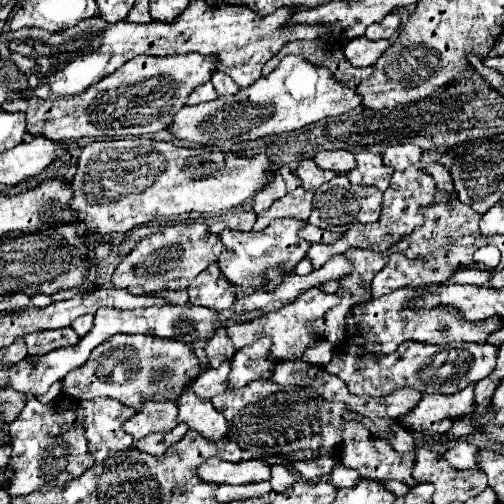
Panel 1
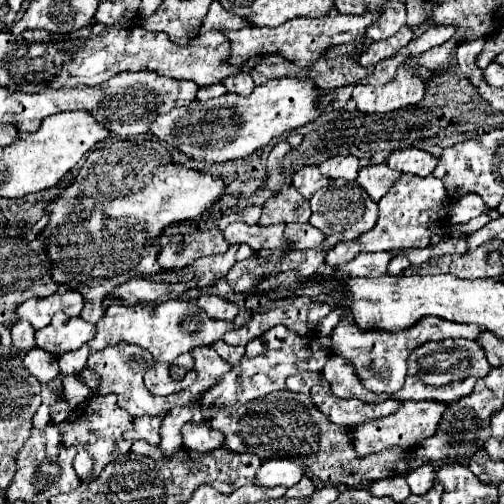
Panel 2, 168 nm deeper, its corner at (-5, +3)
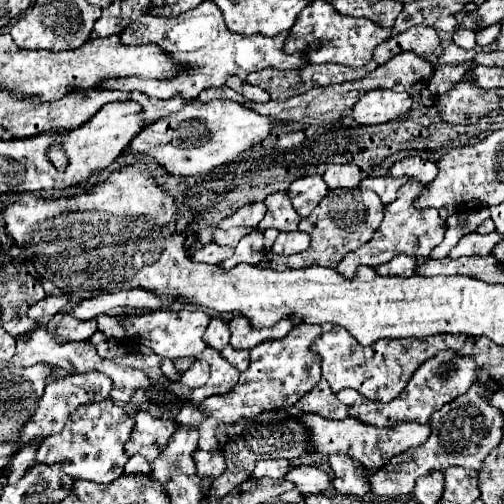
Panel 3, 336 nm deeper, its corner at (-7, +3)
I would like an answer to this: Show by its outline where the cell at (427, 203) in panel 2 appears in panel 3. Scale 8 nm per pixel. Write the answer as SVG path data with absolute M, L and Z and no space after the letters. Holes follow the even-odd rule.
M412 179L404 185L404 189L400 189L398 199L392 205L386 205L384 221L382 221L380 229L376 231L376 235L372 237L372 241L364 243L360 249L348 253L348 257L344 257L344 261L338 265L338 273L342 277L352 279L360 265L368 265L368 267L384 265L400 253L410 255L410 257L428 257L432 253L432 249L442 243L446 223L440 221L440 215L436 213L436 209L416 209L412 205L412 201L420 195L420 189L426 189L426 187Z

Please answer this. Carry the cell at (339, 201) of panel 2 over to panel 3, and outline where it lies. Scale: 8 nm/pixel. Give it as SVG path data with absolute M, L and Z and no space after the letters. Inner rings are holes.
M334 189L328 191L324 201L314 209L312 217L300 221L298 229L310 235L310 247L304 253L290 255L290 257L276 257L280 261L280 269L302 269L302 267L332 267L336 269L338 263L344 259L346 253L356 251L360 245L370 241L380 227L384 217L384 205L374 191L362 189Z

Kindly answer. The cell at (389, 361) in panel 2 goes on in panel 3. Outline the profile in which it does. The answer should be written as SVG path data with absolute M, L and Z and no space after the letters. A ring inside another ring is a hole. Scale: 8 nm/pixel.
M334 325L330 331L326 329L312 345L312 353L316 353L322 361L322 377L330 383L334 395L340 389L356 389L360 395L364 395L370 401L382 401L388 403L392 401L402 389L404 385L408 385L410 377L414 375L414 371L430 357L434 357L438 351L446 351L446 349L454 349L460 351L464 345L466 337L452 337L452 335L440 335L440 337L426 337L424 339L424 353L410 353L414 349L410 349L410 339L396 339L396 341L376 341L376 345L364 347L364 345L356 345L356 339L350 337L350 333L346 329L340 329L338 325Z

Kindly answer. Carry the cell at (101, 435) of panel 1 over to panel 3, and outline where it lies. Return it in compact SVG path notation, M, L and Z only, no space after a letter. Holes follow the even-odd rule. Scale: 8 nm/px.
M110 399L100 403L78 407L66 421L64 429L56 435L50 435L42 441L36 451L36 463L52 465L52 463L70 463L64 467L66 475L72 479L86 479L94 483L112 483L122 475L128 455L124 451L124 443L132 433L132 417Z

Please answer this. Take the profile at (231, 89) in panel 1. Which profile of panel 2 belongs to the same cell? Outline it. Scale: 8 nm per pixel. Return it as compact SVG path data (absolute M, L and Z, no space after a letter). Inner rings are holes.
M238 73L234 77L226 77L222 83L228 89L228 93L236 93L236 95L250 95L254 89L254 81L248 73Z

